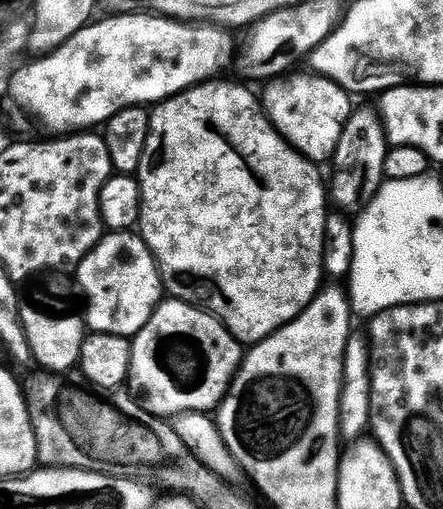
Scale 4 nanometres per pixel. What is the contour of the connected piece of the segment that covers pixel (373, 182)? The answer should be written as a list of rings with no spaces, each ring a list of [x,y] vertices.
[[[358,107],[349,115],[343,134],[339,138],[337,152],[331,161],[337,167],[337,173],[331,180],[331,200],[345,214],[357,214],[365,205],[373,201],[374,194],[385,180],[383,162],[390,150],[390,143],[385,139],[385,125],[381,122],[378,109]]]

